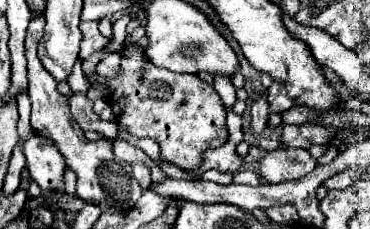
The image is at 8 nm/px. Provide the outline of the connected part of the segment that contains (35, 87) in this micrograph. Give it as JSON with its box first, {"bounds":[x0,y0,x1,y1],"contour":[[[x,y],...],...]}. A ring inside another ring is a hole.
{"bounds":[25,17,143,213],"contour":[[[37,17],[27,27],[25,37],[25,57],[27,57],[27,75],[29,75],[29,99],[31,99],[31,127],[37,135],[53,141],[53,145],[61,151],[65,163],[69,169],[77,173],[77,195],[85,199],[87,203],[99,205],[99,207],[117,207],[121,213],[127,213],[137,199],[141,197],[143,189],[139,187],[137,179],[133,177],[131,165],[125,161],[115,161],[111,141],[99,139],[99,141],[87,141],[81,127],[71,117],[67,97],[63,97],[57,91],[57,81],[45,71],[37,57],[37,45],[43,35],[45,19]]]}

